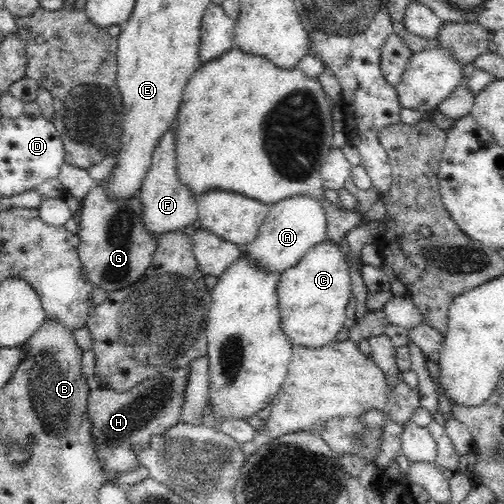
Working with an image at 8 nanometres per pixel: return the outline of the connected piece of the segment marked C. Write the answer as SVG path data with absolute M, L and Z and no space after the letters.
M330 239L315 244L294 266L281 272L278 282L280 315L292 345L322 348L344 331L352 280L345 253Z

